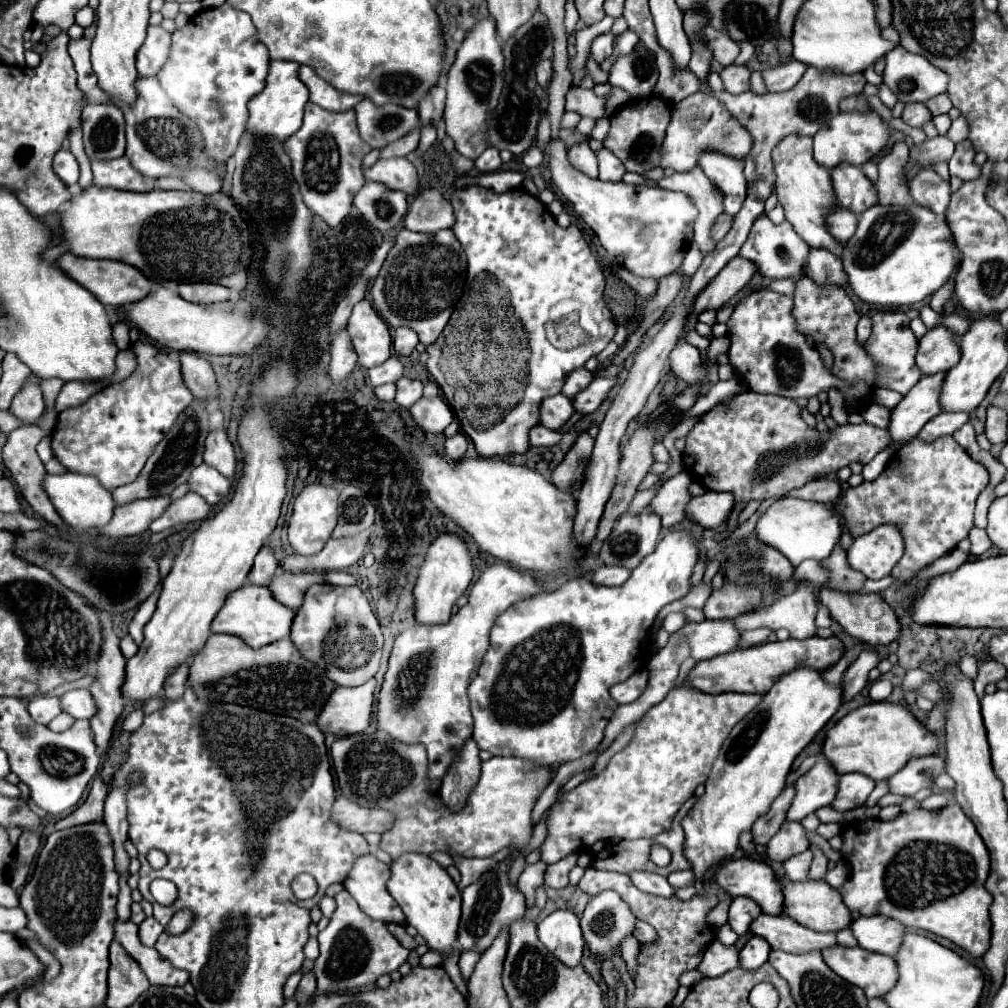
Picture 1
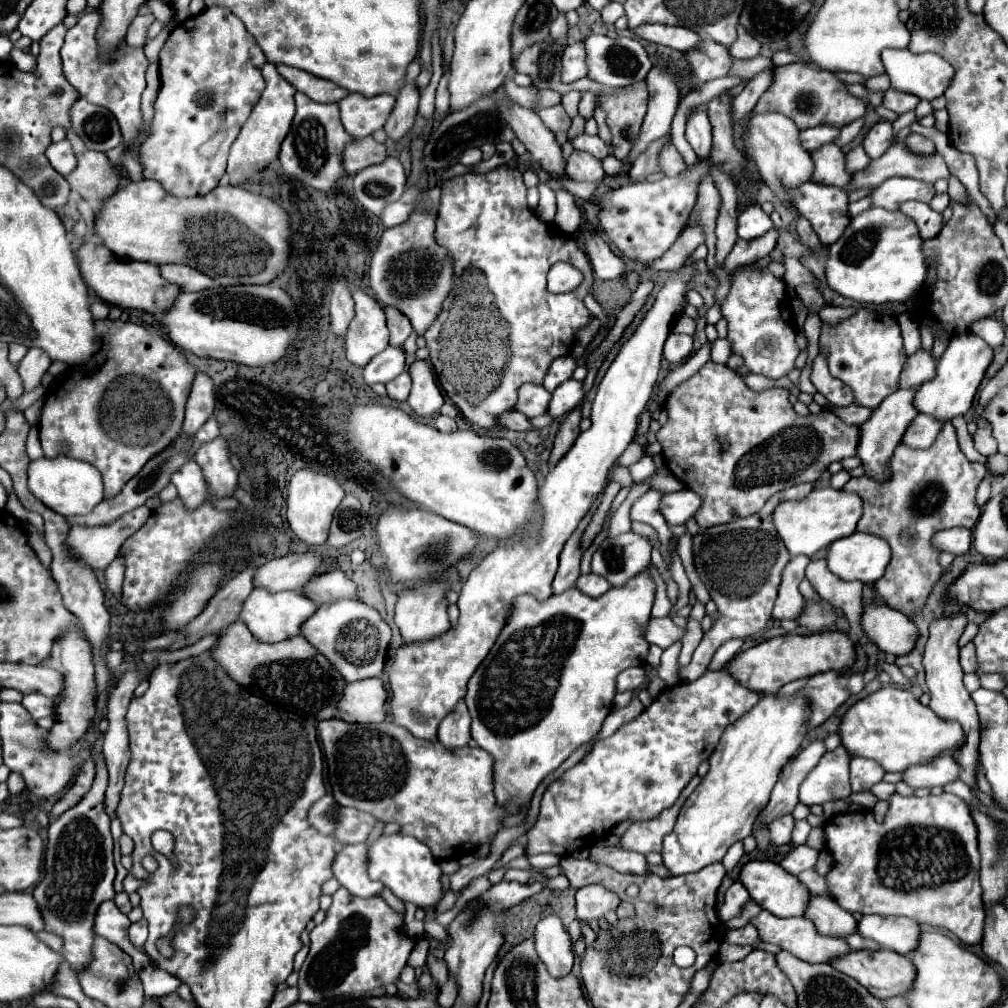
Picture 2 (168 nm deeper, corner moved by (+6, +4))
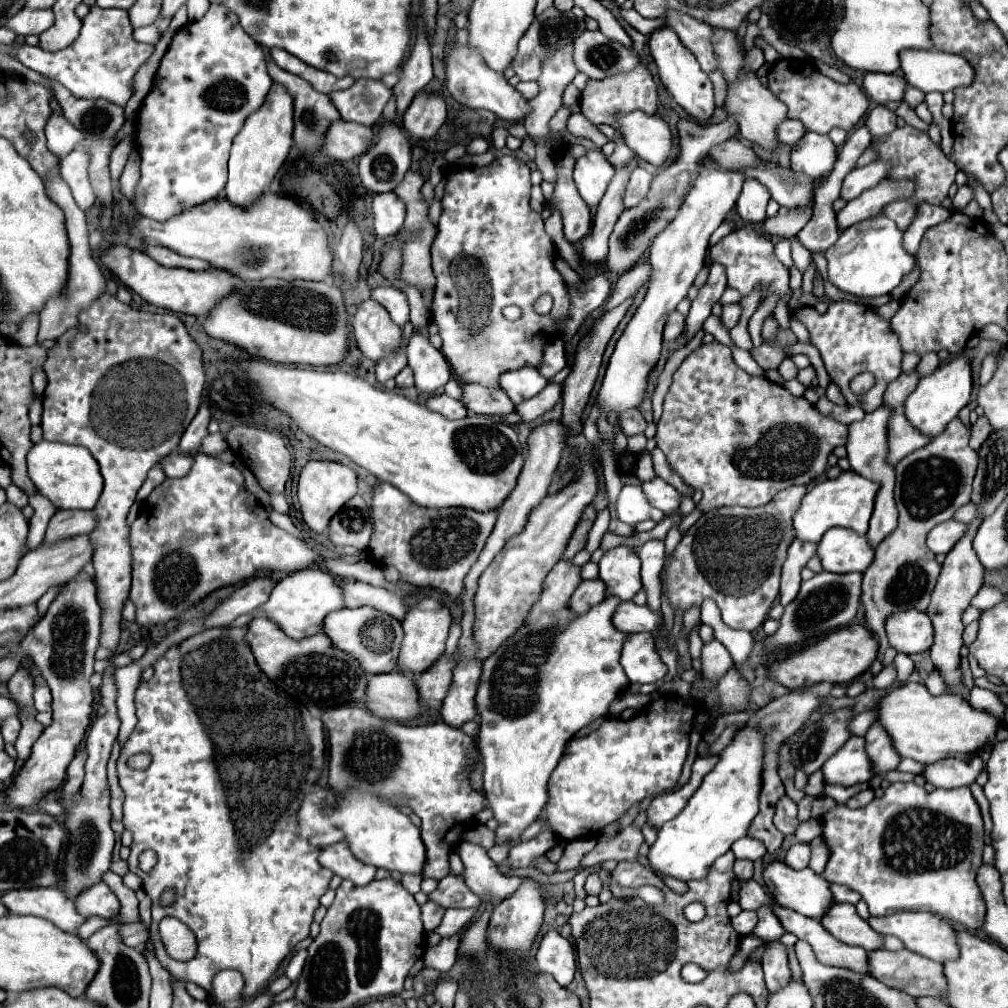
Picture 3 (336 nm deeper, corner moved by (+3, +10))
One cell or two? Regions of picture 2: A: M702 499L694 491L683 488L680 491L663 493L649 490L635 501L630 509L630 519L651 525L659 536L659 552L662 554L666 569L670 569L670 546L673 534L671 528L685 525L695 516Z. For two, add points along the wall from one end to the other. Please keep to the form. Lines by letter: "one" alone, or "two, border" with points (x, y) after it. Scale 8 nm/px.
A: two, border (663, 494), (659, 498), (658, 510), (670, 528)

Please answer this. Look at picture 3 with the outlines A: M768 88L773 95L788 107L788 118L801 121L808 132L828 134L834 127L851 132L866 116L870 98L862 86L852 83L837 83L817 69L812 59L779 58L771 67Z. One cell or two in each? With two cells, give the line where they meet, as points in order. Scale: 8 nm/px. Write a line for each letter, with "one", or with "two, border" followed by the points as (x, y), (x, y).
A: one

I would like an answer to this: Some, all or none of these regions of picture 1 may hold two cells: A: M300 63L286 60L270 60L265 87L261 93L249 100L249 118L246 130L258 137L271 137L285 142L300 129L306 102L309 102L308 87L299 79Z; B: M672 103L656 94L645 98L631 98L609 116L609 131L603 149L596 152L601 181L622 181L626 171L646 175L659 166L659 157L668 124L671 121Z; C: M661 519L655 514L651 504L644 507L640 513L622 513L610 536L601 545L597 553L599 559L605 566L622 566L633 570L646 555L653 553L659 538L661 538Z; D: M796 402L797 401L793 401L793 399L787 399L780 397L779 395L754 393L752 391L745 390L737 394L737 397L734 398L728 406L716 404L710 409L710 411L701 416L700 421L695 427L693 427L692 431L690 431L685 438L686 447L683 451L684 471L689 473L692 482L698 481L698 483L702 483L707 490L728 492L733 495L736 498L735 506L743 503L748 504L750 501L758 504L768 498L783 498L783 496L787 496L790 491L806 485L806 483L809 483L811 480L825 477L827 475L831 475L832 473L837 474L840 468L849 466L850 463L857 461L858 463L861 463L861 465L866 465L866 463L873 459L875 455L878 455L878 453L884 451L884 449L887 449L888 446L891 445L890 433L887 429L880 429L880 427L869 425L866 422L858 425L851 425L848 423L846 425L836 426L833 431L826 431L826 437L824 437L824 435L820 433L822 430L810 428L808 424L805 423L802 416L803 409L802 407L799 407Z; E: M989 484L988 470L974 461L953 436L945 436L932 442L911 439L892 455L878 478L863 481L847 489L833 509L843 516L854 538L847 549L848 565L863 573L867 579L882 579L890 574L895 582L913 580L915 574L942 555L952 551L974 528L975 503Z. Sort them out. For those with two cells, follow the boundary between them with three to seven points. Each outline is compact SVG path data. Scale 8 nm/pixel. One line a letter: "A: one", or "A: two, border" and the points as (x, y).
A: one
B: two, border (603, 148), (606, 147), (627, 170)
C: one
D: one
E: two, border (854, 538), (878, 525), (893, 522), (901, 532), (904, 550), (891, 573)

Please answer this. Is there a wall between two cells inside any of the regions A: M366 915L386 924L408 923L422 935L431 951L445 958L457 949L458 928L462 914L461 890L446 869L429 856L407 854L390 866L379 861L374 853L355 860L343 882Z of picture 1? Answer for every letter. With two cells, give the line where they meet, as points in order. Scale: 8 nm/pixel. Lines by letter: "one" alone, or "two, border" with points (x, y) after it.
A: two, border (390, 866), (390, 876), (385, 883), (385, 887), (403, 913), (405, 921)

